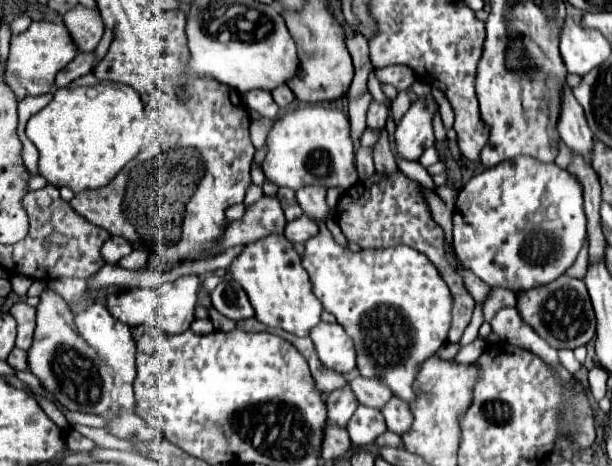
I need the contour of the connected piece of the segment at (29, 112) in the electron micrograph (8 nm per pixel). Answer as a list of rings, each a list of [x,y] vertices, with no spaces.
[[[52,93],[35,97],[28,95],[28,97],[25,97],[18,103],[18,123],[22,123],[22,125],[24,125],[24,135],[26,135],[25,126],[28,119],[34,115],[34,113],[37,113],[40,109],[43,109],[52,100],[52,97]]]

